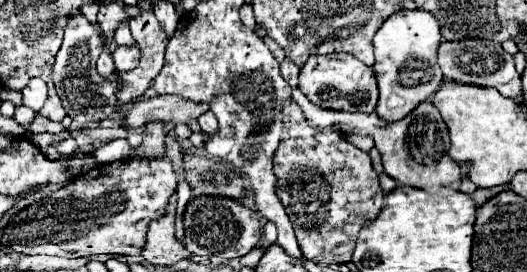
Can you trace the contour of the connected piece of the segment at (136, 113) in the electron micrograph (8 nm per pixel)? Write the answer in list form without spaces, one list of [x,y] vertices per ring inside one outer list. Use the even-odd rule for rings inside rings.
[[[152,96],[152,98],[138,98],[126,110],[122,122],[130,130],[144,128],[150,120],[158,122],[172,122],[172,124],[188,124],[188,120],[196,120],[204,114],[208,106],[196,104],[192,100],[184,100],[180,96]]]

